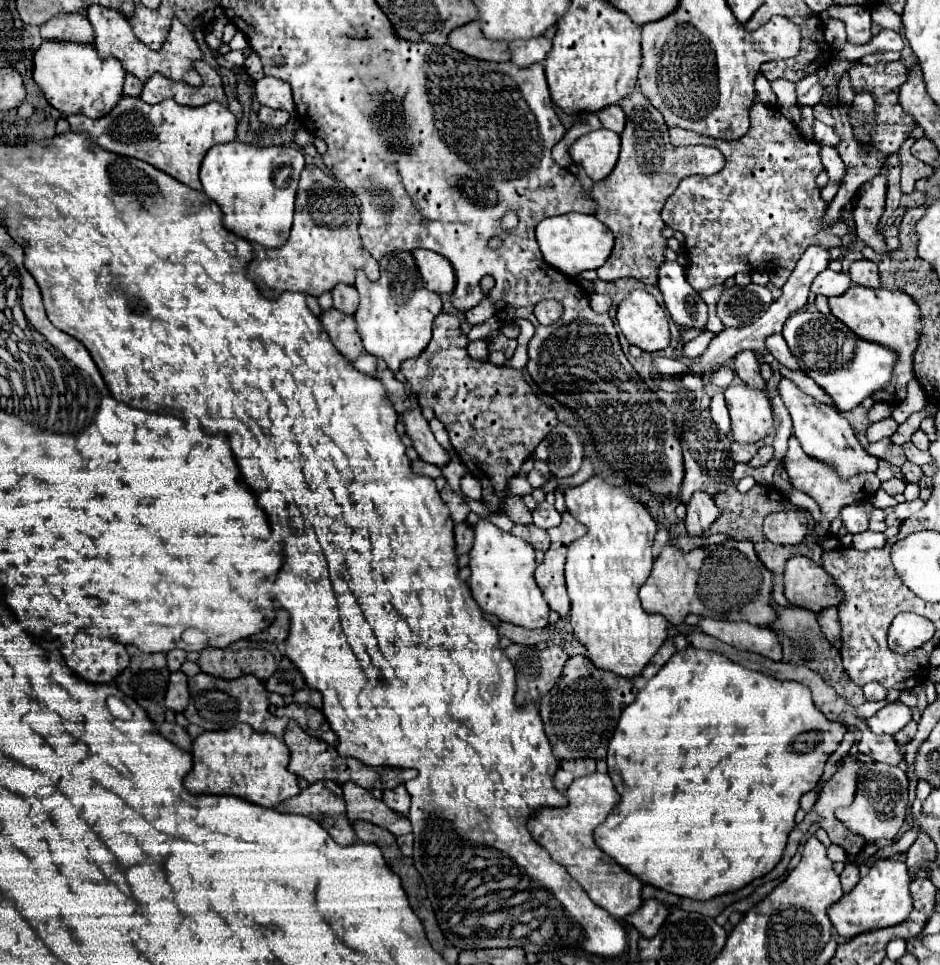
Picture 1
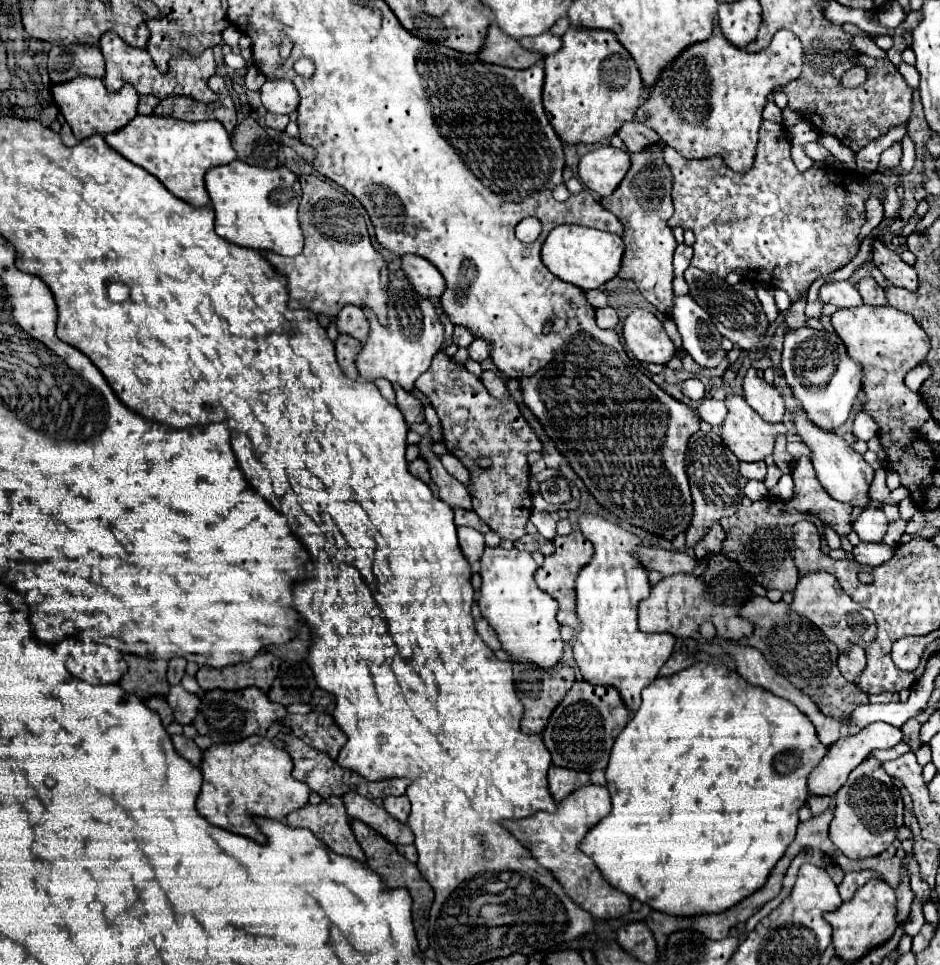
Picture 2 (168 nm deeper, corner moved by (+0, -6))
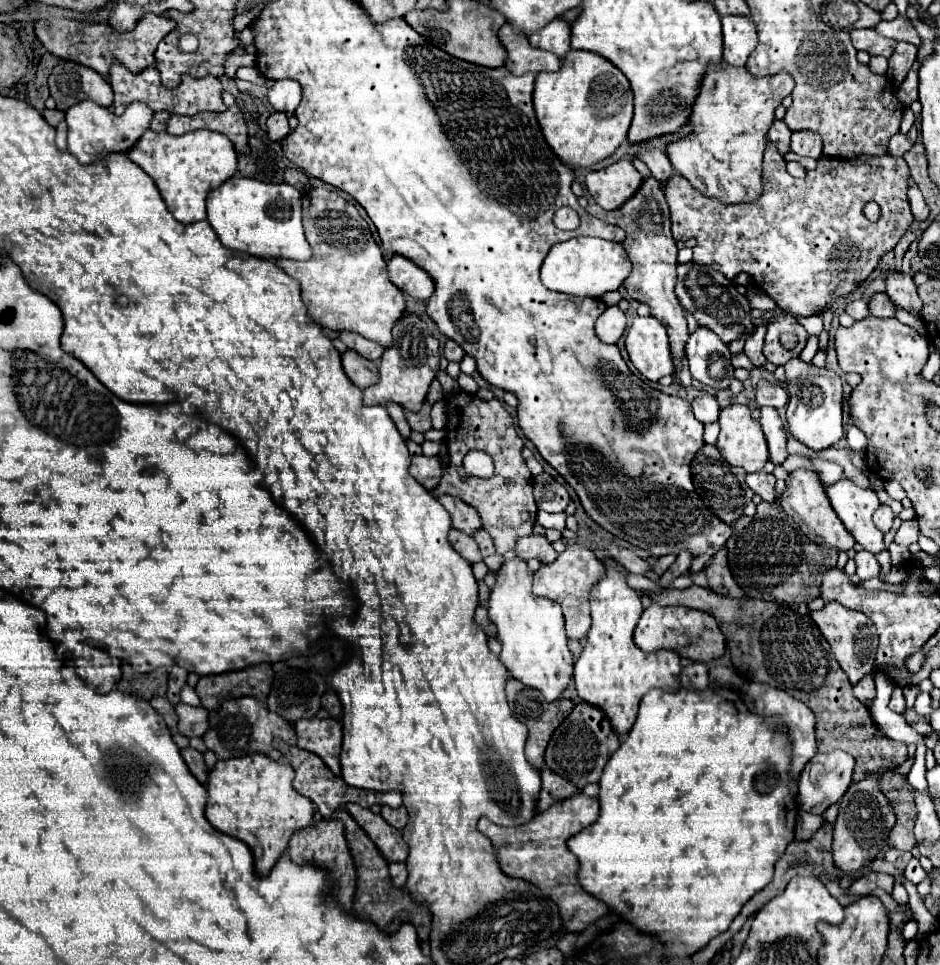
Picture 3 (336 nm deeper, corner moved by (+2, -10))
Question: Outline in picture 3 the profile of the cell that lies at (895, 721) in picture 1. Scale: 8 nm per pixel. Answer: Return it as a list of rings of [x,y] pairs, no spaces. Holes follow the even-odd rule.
[[[834,750],[830,754],[816,754],[806,768],[800,774],[798,780],[798,804],[804,812],[812,814],[824,814],[824,810],[832,804],[836,804],[848,790],[852,782],[852,768],[854,768],[854,758],[842,750]]]

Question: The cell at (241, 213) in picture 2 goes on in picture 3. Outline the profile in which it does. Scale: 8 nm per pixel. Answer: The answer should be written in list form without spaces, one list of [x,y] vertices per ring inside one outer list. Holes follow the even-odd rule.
[[[236,174],[208,194],[208,222],[230,250],[266,260],[308,260],[312,256],[302,230],[302,194],[290,184],[266,184]]]

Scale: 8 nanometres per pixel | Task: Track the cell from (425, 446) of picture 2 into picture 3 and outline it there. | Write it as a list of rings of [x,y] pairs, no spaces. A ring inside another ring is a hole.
[[[440,496],[438,502],[446,508],[446,512],[450,514],[450,520],[452,520],[452,528],[472,536],[476,530],[482,528],[482,520],[480,520],[480,514],[470,508],[468,504],[464,504],[462,500],[454,498],[454,496]]]

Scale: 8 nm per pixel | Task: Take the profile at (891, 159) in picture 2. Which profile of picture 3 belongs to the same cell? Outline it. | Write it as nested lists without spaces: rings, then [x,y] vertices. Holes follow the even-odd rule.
[[[896,134],[890,138],[890,154],[892,156],[902,156],[912,148],[912,142],[908,140],[906,134]]]

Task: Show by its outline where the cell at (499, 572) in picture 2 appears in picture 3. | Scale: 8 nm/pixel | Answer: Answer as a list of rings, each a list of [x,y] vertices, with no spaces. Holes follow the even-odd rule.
[[[514,558],[496,572],[496,586],[490,592],[488,606],[488,616],[496,624],[502,642],[500,662],[510,676],[540,690],[548,702],[558,700],[568,688],[574,668],[574,656],[568,648],[560,604],[534,596],[532,572],[526,568],[524,560]]]

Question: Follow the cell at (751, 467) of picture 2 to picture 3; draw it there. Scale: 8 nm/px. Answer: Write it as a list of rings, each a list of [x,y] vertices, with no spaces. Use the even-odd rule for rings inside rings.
[[[754,472],[746,476],[746,484],[754,490],[754,494],[758,494],[764,502],[774,502],[776,500],[776,492],[774,492],[774,484],[776,478],[768,472]]]

